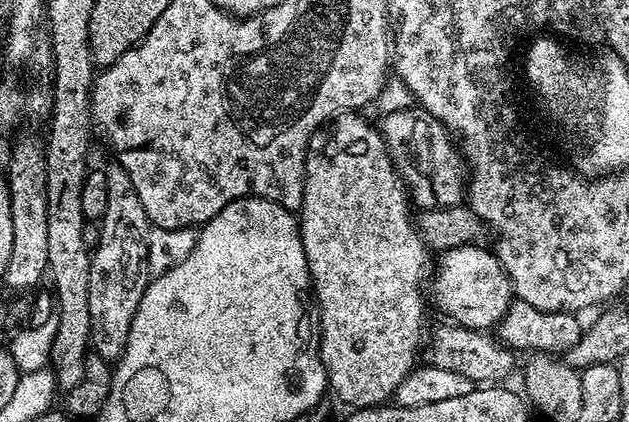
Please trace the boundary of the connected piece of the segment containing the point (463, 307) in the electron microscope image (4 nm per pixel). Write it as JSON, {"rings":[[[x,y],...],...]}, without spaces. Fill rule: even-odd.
{"rings":[[[471,244],[441,251],[437,258],[438,267],[435,270],[433,267],[428,282],[428,298],[433,309],[435,306],[450,317],[447,319],[451,323],[469,330],[486,332],[497,327],[514,298],[510,277],[504,272],[497,253],[493,249],[485,250],[482,244]]]}

